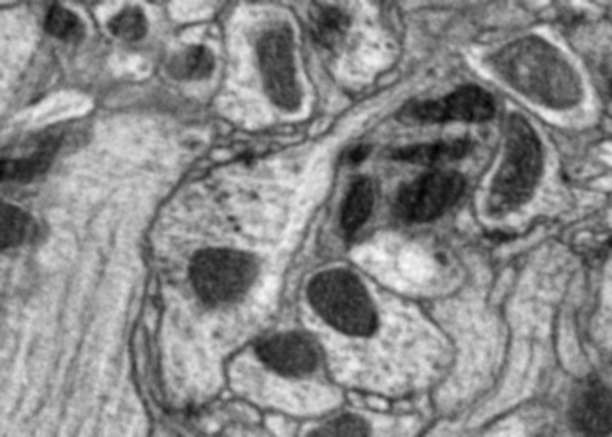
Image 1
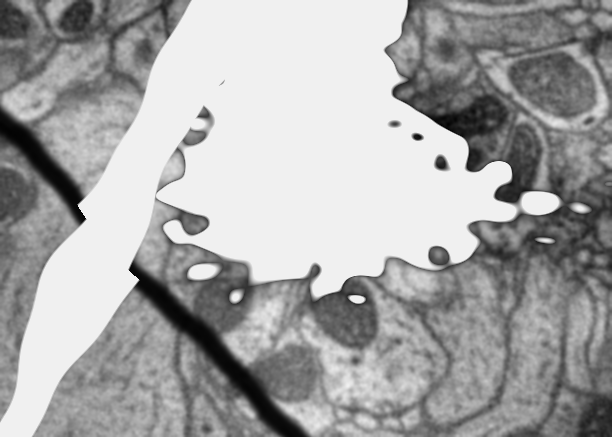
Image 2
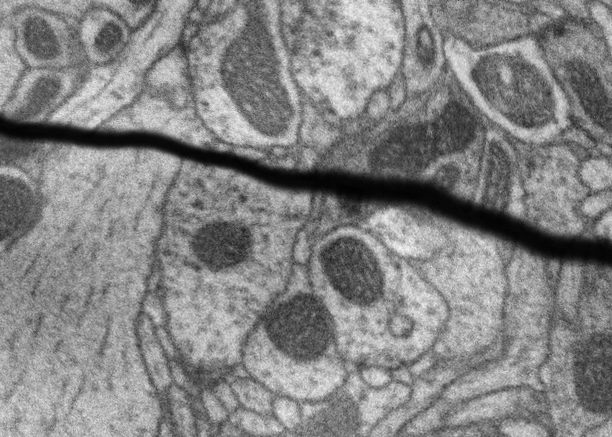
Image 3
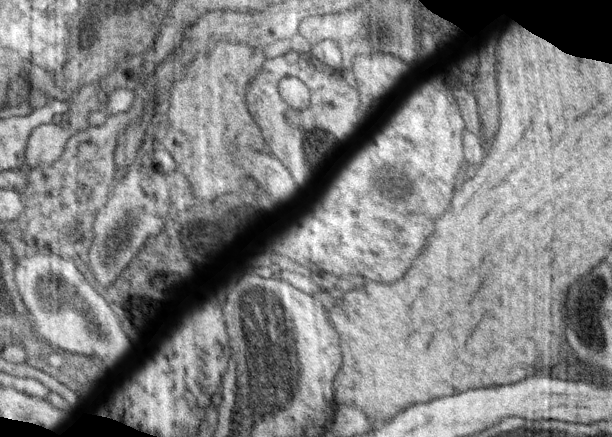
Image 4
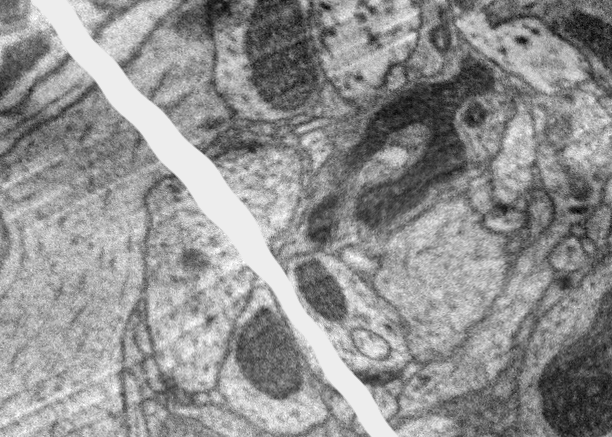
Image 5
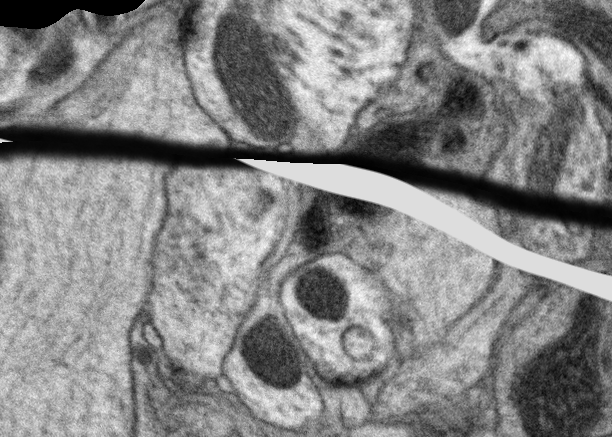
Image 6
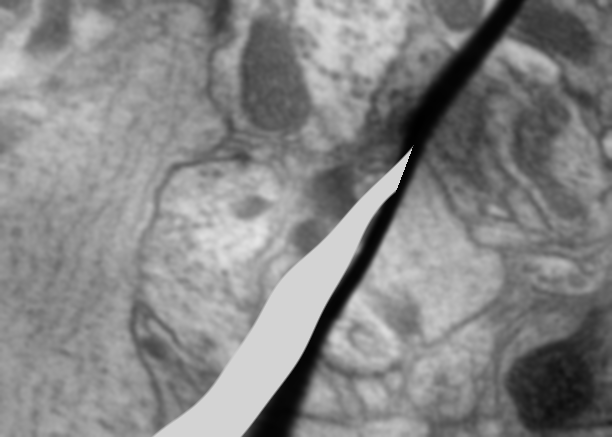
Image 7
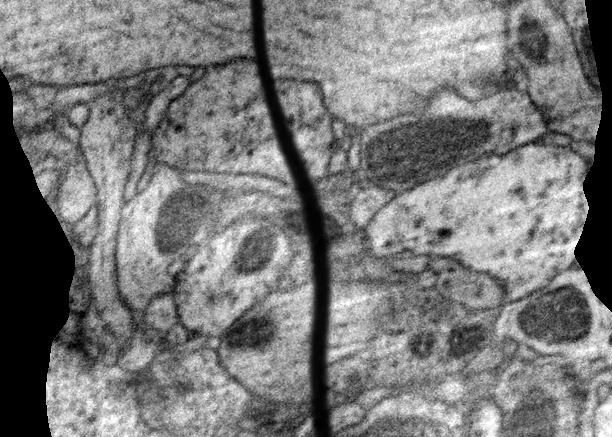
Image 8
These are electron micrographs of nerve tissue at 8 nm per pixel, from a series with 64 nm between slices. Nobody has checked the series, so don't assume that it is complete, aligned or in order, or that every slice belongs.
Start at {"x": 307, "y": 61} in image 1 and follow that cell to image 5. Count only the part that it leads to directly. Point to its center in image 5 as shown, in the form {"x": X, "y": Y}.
{"x": 330, "y": 106}

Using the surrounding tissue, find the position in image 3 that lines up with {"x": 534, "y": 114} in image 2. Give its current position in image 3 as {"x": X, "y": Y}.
{"x": 506, "y": 127}

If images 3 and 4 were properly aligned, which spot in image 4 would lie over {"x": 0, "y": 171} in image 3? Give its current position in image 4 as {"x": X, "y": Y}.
{"x": 589, "y": 346}

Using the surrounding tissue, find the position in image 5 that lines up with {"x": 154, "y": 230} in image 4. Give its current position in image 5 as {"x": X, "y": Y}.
{"x": 496, "y": 159}

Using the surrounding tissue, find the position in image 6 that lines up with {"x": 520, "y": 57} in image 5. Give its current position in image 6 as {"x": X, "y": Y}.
{"x": 518, "y": 68}

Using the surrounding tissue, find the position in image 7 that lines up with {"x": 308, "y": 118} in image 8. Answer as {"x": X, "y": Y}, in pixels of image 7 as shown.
{"x": 204, "y": 178}

